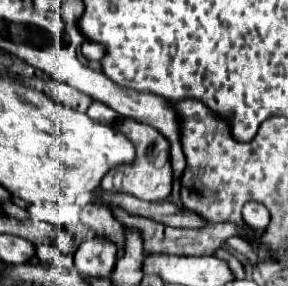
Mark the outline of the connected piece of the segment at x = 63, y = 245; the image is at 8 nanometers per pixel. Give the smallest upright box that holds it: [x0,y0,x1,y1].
[54,229,78,255]

